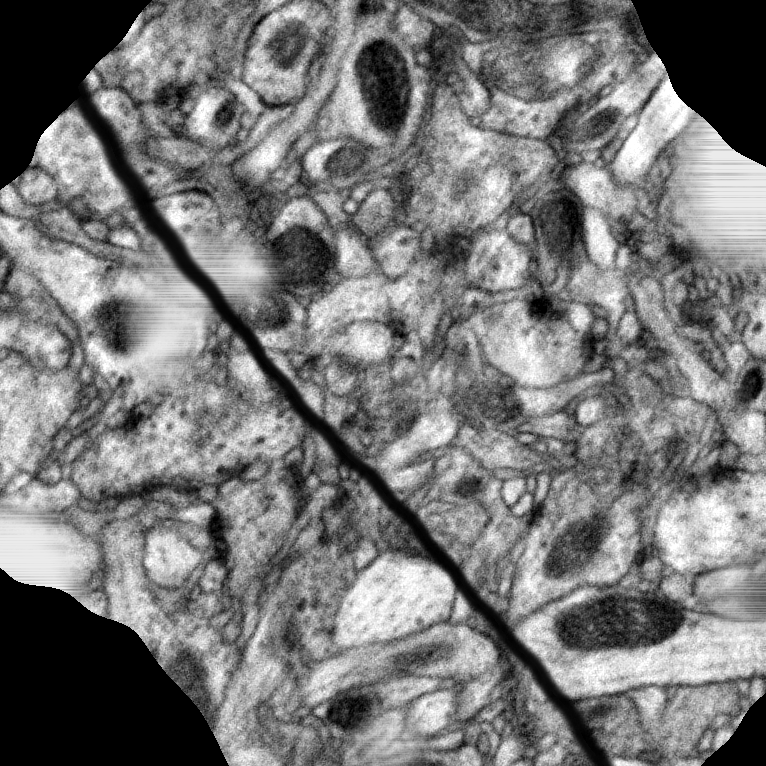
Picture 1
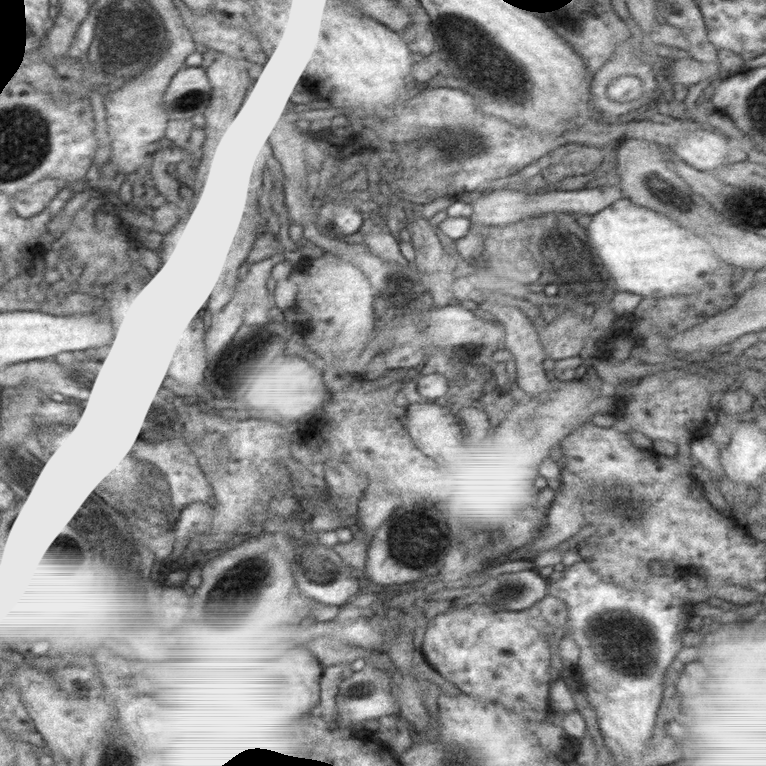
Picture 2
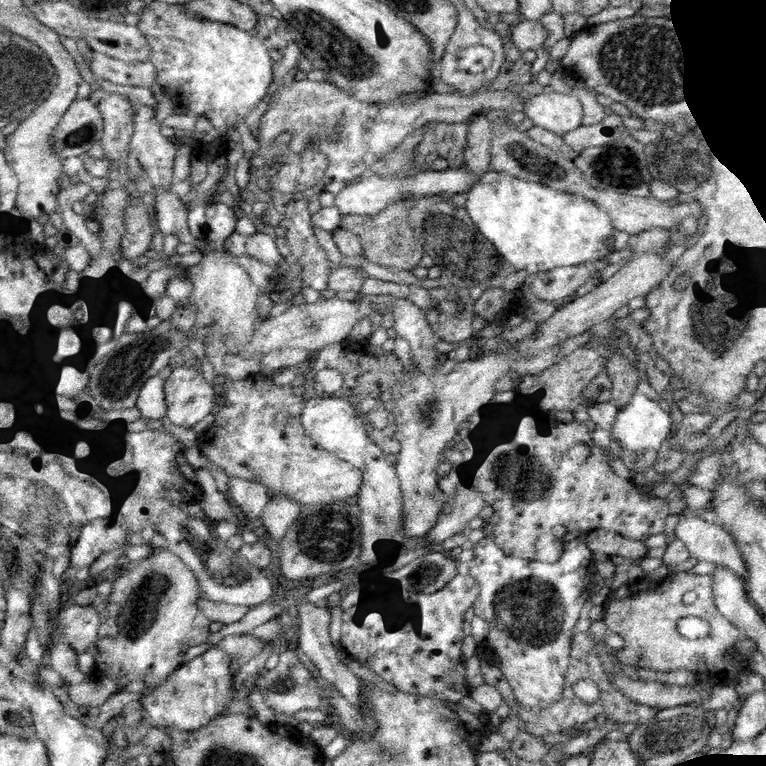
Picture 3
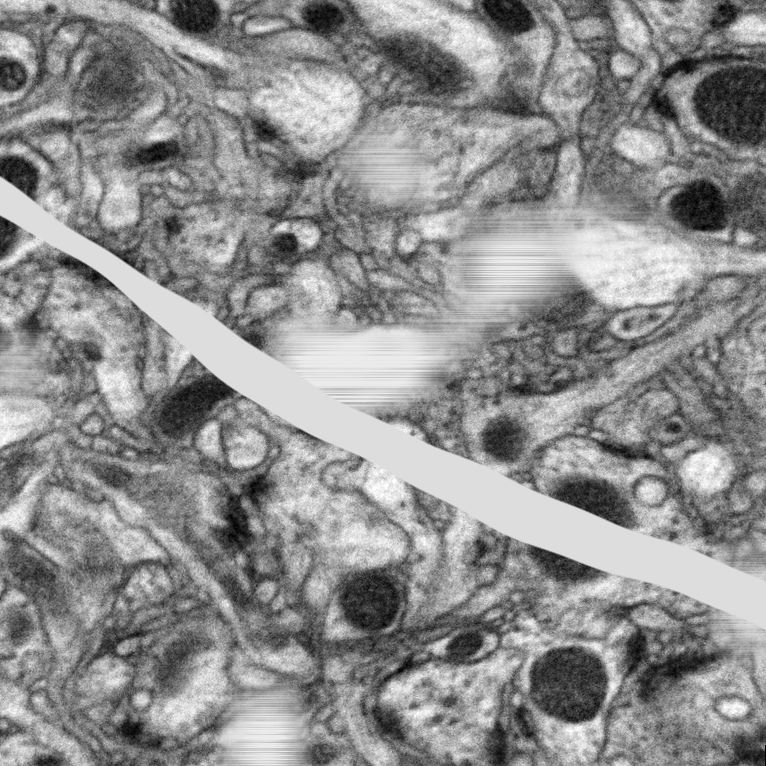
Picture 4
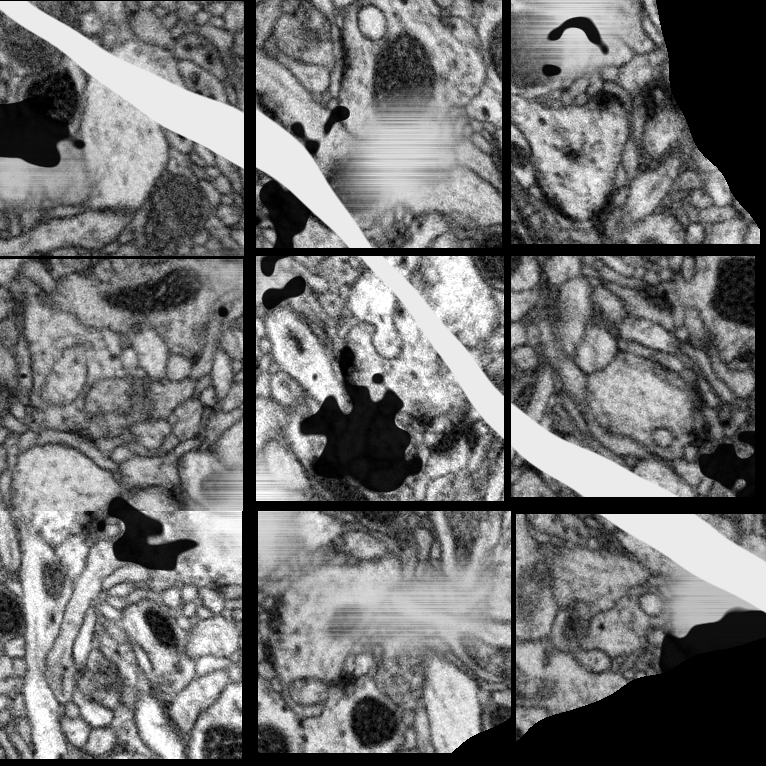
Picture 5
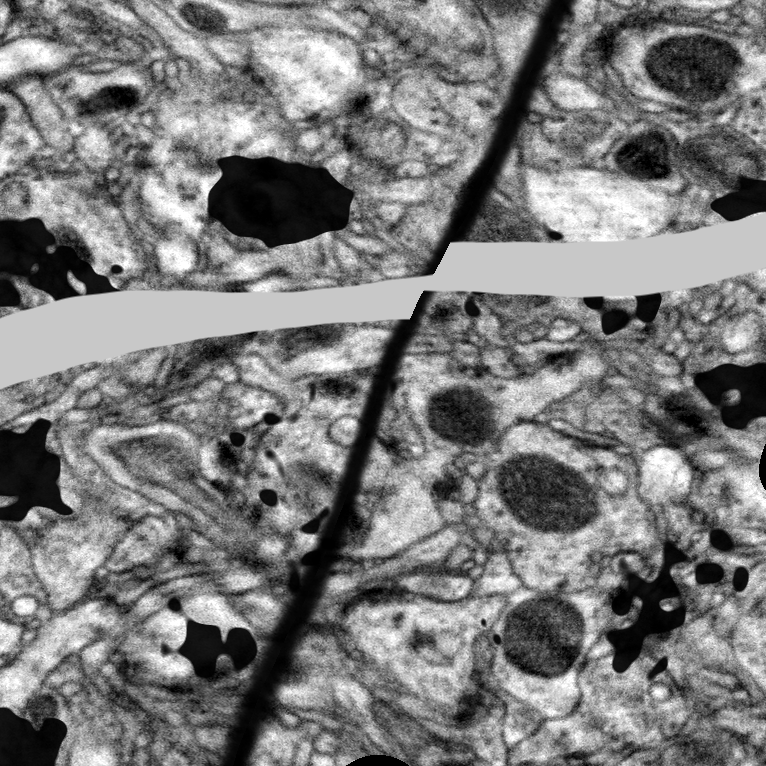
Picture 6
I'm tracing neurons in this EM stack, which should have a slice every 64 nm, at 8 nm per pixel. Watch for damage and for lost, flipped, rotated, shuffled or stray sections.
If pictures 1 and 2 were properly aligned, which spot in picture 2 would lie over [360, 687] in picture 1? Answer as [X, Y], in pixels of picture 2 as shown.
[728, 219]

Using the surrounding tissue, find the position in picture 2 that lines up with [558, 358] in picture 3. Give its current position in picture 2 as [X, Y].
[663, 387]

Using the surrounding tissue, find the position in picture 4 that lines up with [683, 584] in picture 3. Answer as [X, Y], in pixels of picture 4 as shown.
[725, 664]

